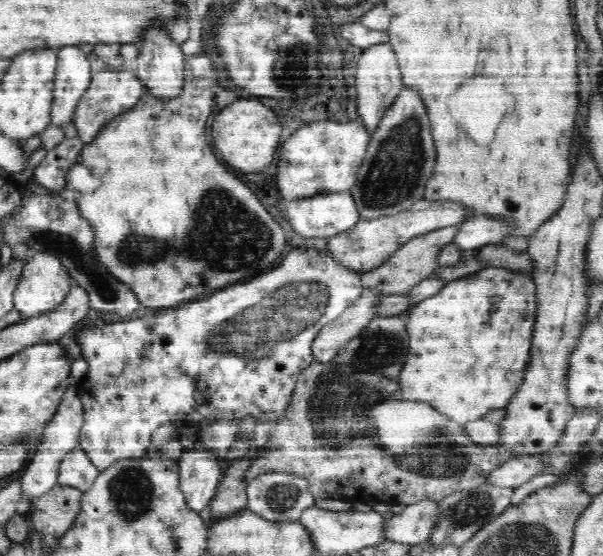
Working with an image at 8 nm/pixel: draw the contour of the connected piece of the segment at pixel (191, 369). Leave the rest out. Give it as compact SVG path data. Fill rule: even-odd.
M448 226L430 233L424 233L424 235L418 235L410 241L406 241L396 251L396 254L392 255L390 260L384 261L380 267L362 274L350 271L334 261L328 251L294 249L288 253L282 263L279 263L278 267L274 267L272 271L266 271L266 275L262 275L262 279L254 279L254 283L240 283L238 287L226 287L226 291L216 291L214 295L210 295L210 299L202 299L198 303L182 303L177 308L170 307L170 310L166 313L160 313L160 315L150 313L150 317L144 317L144 319L130 319L130 321L118 321L102 327L82 329L76 339L76 343L78 343L77 352L82 359L88 362L88 373L75 385L76 392L78 392L84 407L84 423L80 431L79 448L86 452L86 455L100 471L104 471L120 459L146 457L146 451L152 443L150 441L152 431L156 427L164 425L164 423L178 423L180 427L198 427L202 419L208 419L208 421L214 421L214 423L222 421L222 419L231 419L239 423L240 419L244 419L248 415L251 415L260 423L272 423L272 425L286 420L285 416L290 407L290 399L292 399L294 387L297 387L298 375L311 363L315 362L310 347L312 347L314 339L318 337L318 331L334 321L339 315L342 315L346 308L350 307L362 295L364 287L382 292L383 295L398 295L410 291L412 287L416 287L422 279L430 277L434 273L434 269L439 267L438 255L442 247L449 245L448 243L452 244L456 233L458 233L458 226Z

